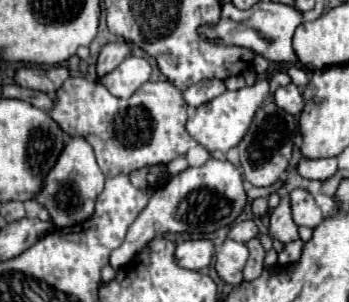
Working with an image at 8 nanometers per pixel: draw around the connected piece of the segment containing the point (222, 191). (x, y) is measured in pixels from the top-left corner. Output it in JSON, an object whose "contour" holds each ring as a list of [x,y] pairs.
{"contour":[[[209,157],[209,161],[201,167],[189,167],[179,175],[171,177],[163,187],[159,187],[145,211],[135,219],[129,227],[127,237],[121,247],[111,253],[111,267],[119,269],[129,263],[155,235],[165,233],[213,233],[221,227],[231,225],[245,209],[247,193],[243,187],[243,175],[237,165],[227,161],[225,157]]]}

